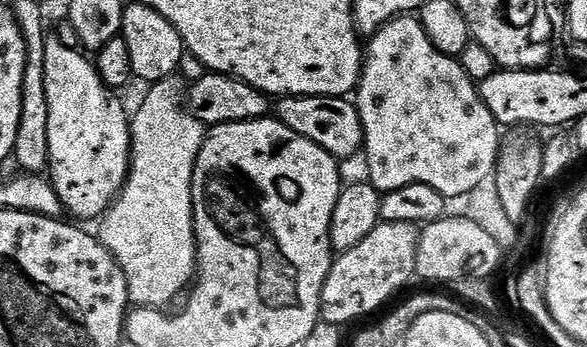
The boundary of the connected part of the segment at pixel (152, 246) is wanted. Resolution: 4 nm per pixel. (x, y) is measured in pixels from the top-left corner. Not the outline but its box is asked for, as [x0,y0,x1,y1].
[100,75,208,310]

